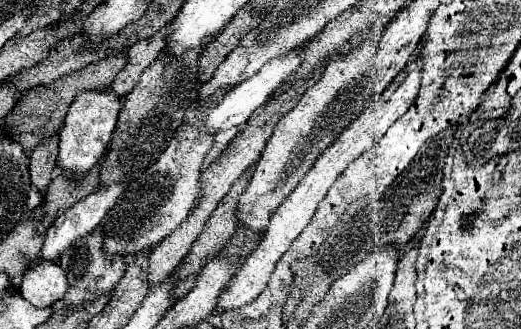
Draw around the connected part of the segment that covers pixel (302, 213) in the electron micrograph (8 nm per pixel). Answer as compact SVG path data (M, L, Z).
M416 52L410 62L406 64L406 68L394 78L394 82L382 92L382 96L372 102L342 134L340 138L328 146L324 150L324 154L318 158L318 162L314 162L314 166L310 168L310 172L306 172L306 176L300 180L300 184L294 188L294 192L286 198L286 202L282 202L278 206L278 210L274 210L270 224L266 228L266 234L262 238L262 242L258 244L258 248L254 250L254 254L250 254L250 258L246 260L246 266L242 266L242 270L238 270L238 274L230 280L228 290L218 298L218 310L230 310L230 308L240 308L246 302L252 302L268 284L268 278L276 266L276 262L280 260L280 256L290 248L292 240L306 228L306 224L312 220L316 206L320 204L320 200L326 196L328 188L332 186L332 182L344 172L344 168L356 160L364 150L368 150L376 140L380 140L384 136L384 132L400 118L408 112L410 108L410 100L416 100L418 90L420 90L420 80L422 80L422 56Z

